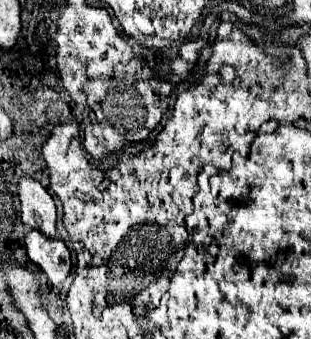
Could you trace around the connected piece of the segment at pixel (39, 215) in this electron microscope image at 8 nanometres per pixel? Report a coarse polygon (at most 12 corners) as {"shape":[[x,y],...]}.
{"shape":[[22,178],[22,222],[56,236],[56,206],[46,188]]}

